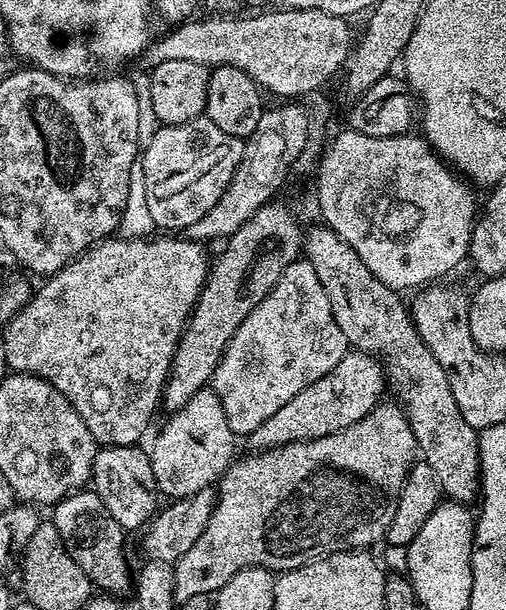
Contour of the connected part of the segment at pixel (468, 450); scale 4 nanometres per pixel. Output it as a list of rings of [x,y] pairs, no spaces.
[[[318,226],[307,228],[302,242],[305,258],[313,266],[317,279],[321,281],[321,290],[329,294],[329,306],[333,306],[333,318],[337,318],[337,326],[341,326],[341,334],[345,334],[348,345],[356,352],[370,352],[382,357],[381,363],[385,369],[385,380],[396,392],[398,403],[407,413],[407,422],[415,435],[416,445],[421,449],[421,456],[425,463],[433,470],[444,497],[450,498],[468,506],[476,503],[481,492],[481,477],[479,474],[479,432],[465,422],[465,417],[453,399],[453,390],[449,390],[449,378],[445,370],[441,370],[441,362],[433,358],[429,346],[417,334],[415,322],[411,318],[408,305],[396,289],[385,286],[385,282],[378,280],[357,258],[357,250],[345,242],[332,228]]]

